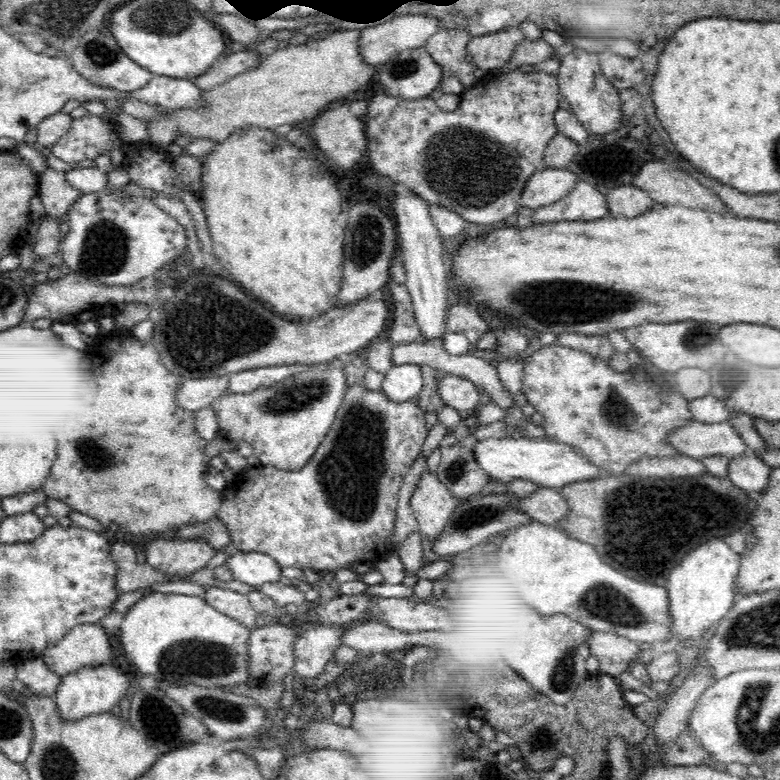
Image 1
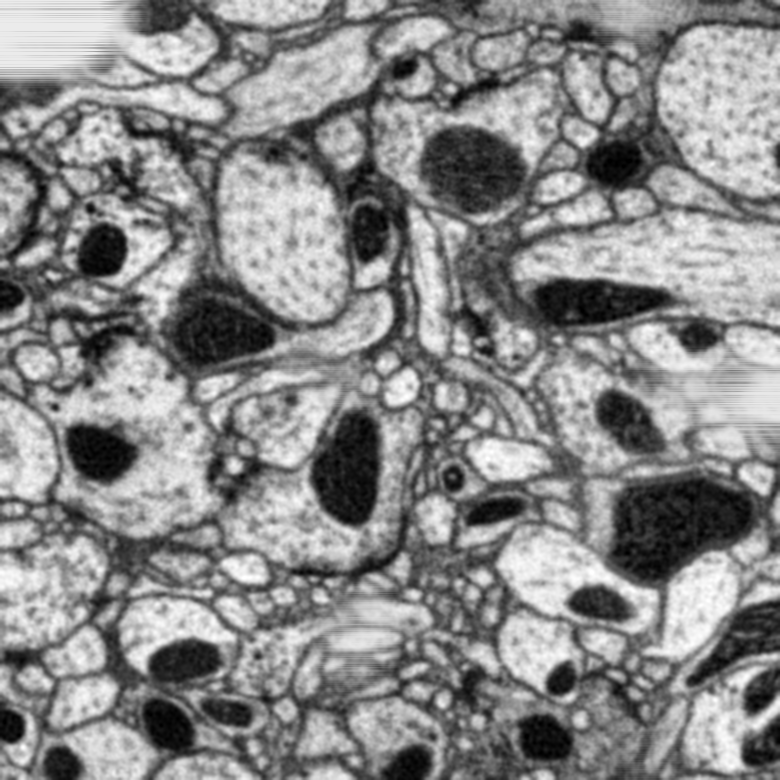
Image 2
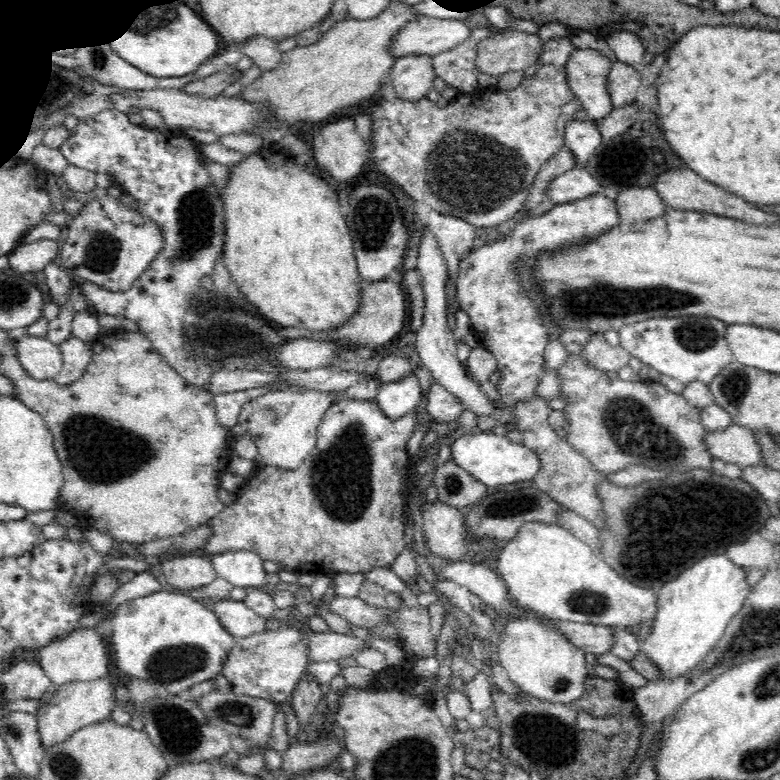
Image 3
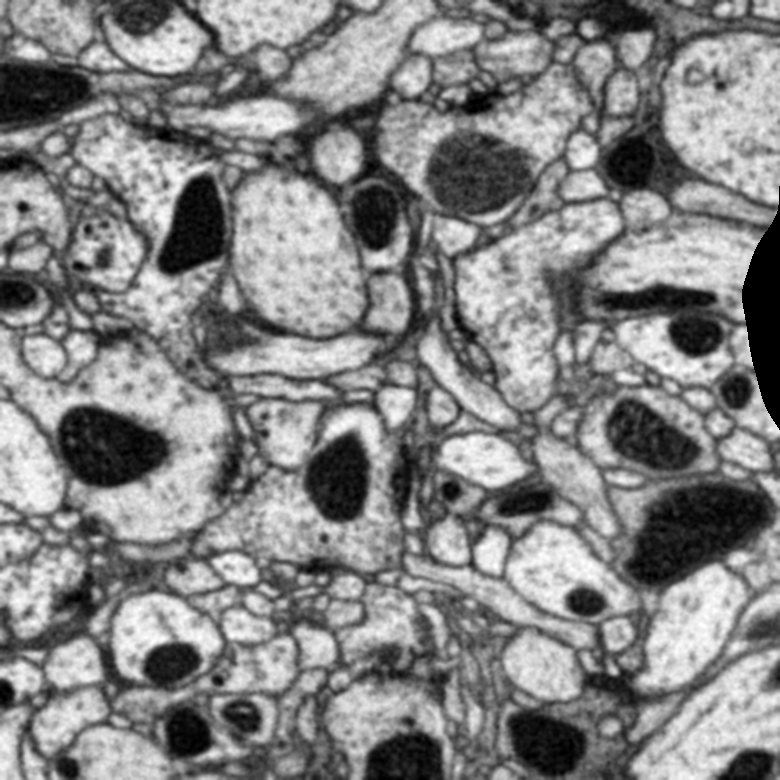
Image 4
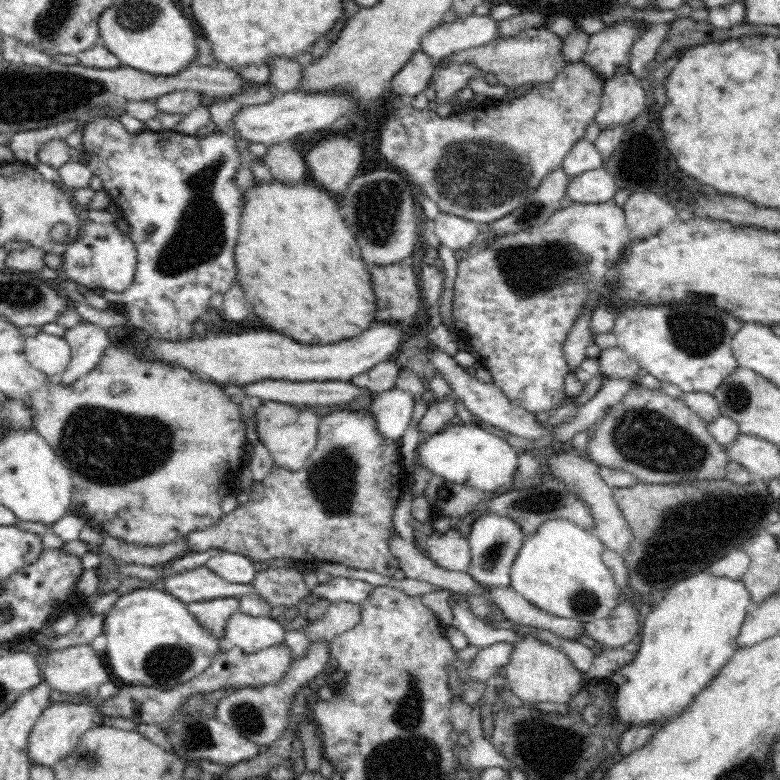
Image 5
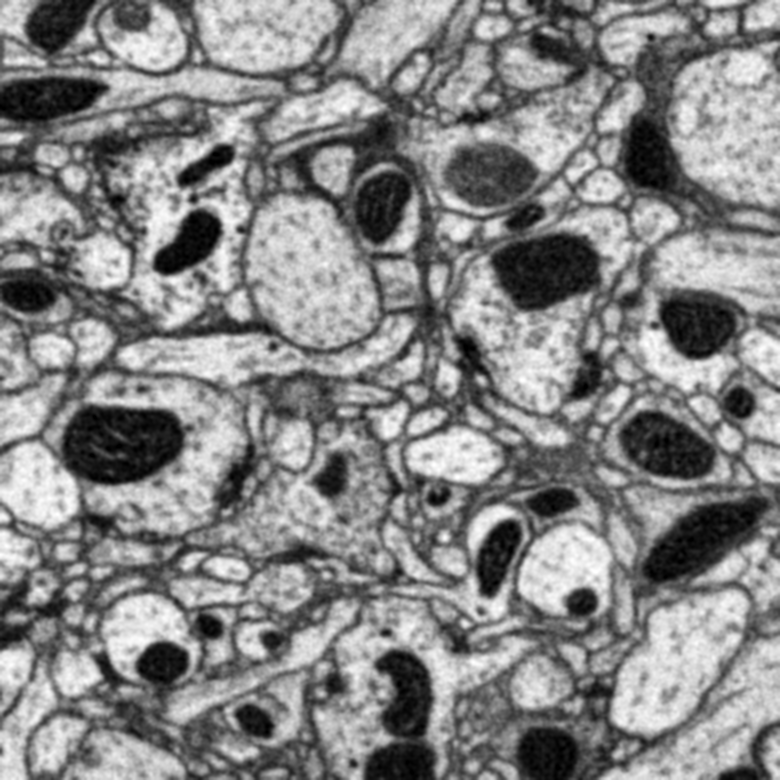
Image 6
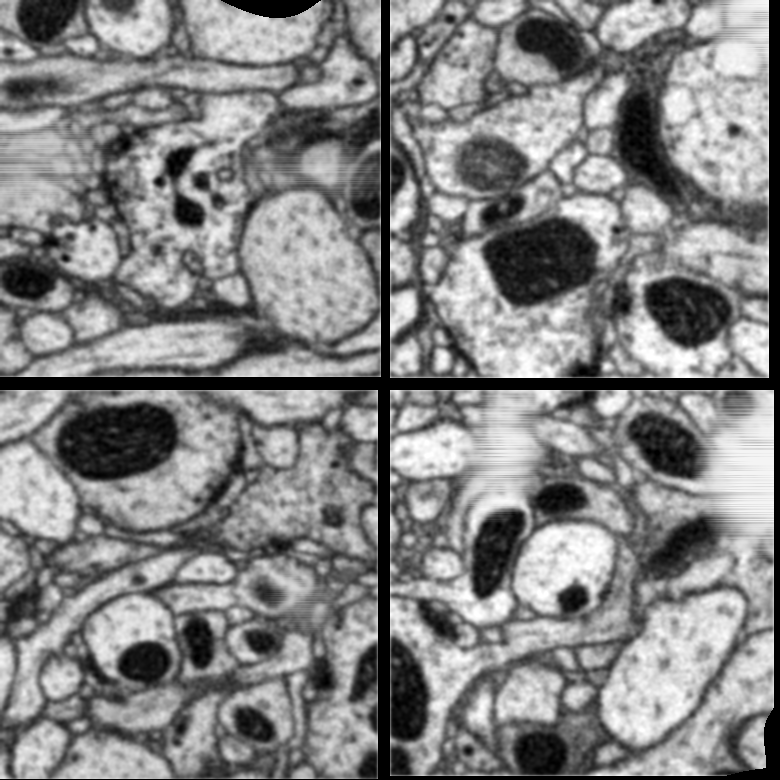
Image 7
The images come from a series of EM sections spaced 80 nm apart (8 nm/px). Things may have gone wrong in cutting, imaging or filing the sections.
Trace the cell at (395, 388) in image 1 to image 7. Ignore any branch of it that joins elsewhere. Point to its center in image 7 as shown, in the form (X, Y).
(365, 425)

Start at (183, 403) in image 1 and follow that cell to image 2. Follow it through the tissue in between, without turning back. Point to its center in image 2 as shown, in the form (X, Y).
(208, 388)

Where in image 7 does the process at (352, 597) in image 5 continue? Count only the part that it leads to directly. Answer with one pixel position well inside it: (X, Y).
(496, 525)

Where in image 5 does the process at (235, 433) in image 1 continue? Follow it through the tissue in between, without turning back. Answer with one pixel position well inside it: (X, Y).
(290, 437)

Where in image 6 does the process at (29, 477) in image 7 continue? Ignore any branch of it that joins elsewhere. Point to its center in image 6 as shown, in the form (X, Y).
(38, 489)

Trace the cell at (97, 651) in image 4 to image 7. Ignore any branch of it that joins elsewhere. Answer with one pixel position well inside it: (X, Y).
(61, 677)

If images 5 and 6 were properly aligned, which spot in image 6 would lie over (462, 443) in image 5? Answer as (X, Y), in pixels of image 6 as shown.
(462, 443)

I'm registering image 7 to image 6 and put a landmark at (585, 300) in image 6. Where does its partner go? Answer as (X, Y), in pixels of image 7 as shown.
(574, 287)

